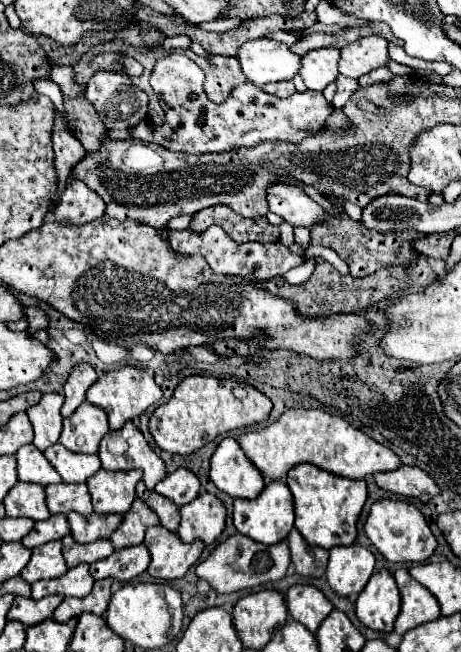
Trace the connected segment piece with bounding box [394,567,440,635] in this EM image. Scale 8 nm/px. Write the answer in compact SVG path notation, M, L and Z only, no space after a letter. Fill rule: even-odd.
M400 567L394 573L394 579L402 595L402 607L394 623L394 633L404 635L416 625L422 625L440 617L440 605L436 603L436 597L432 597L428 589L420 587L420 583L416 583L416 579L408 575L408 569Z

